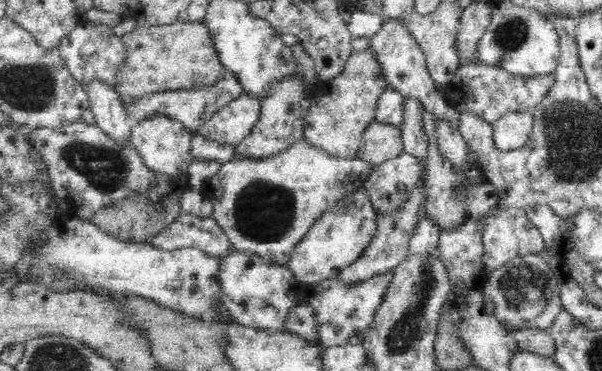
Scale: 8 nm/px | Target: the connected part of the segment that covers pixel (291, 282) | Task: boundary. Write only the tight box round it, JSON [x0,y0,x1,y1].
[218,247,300,331]

